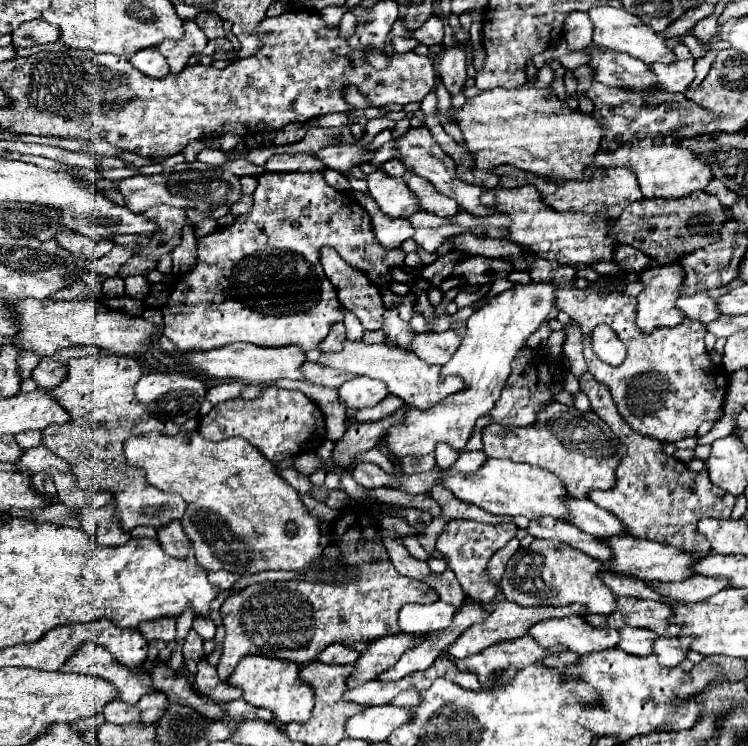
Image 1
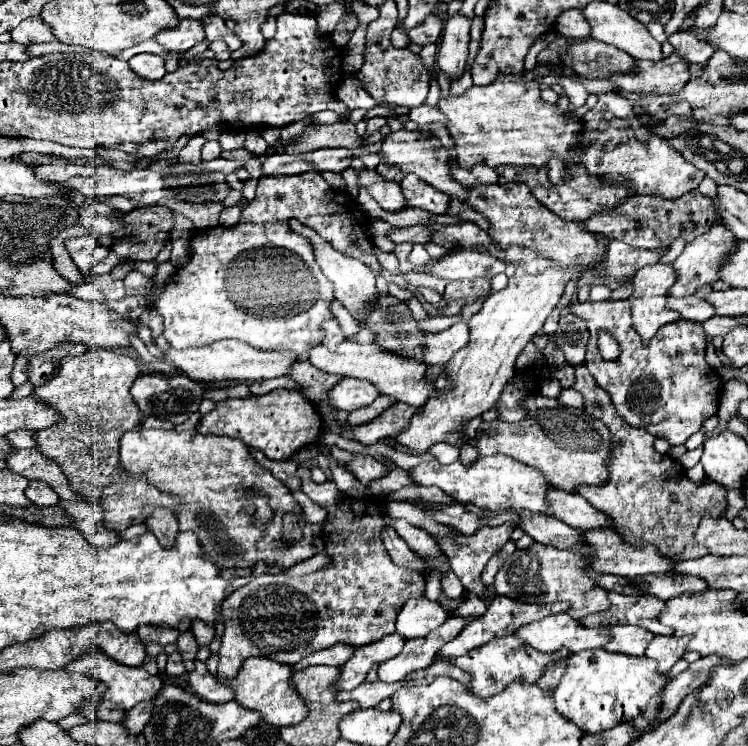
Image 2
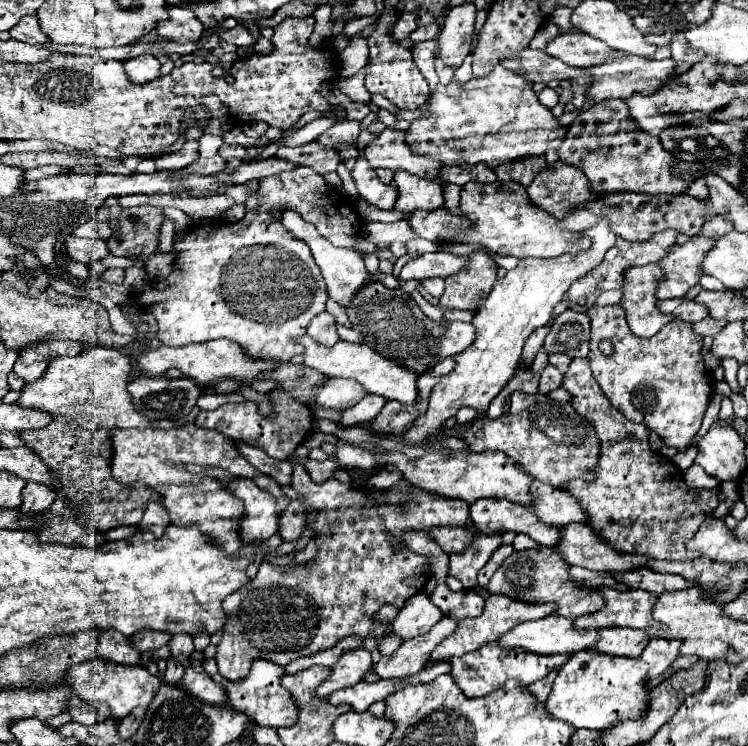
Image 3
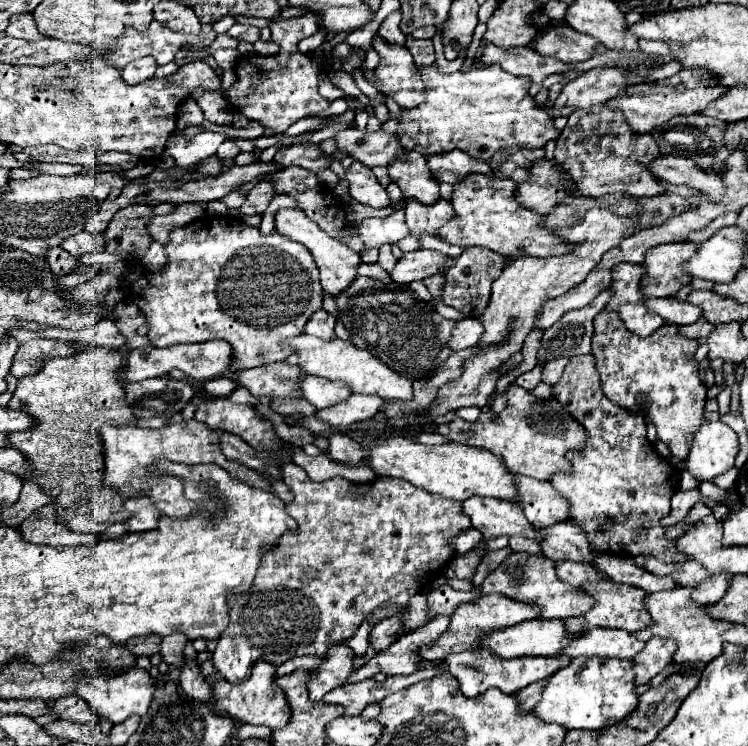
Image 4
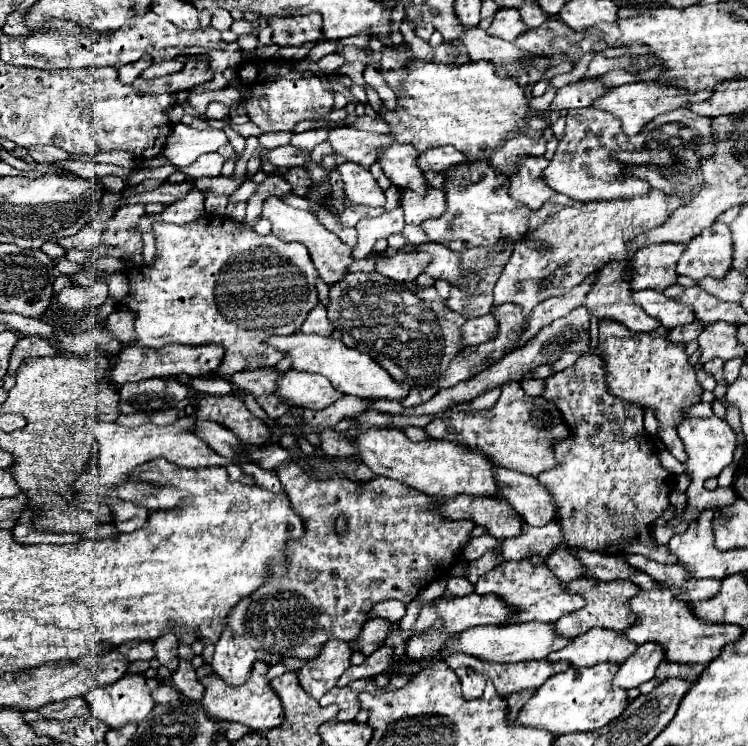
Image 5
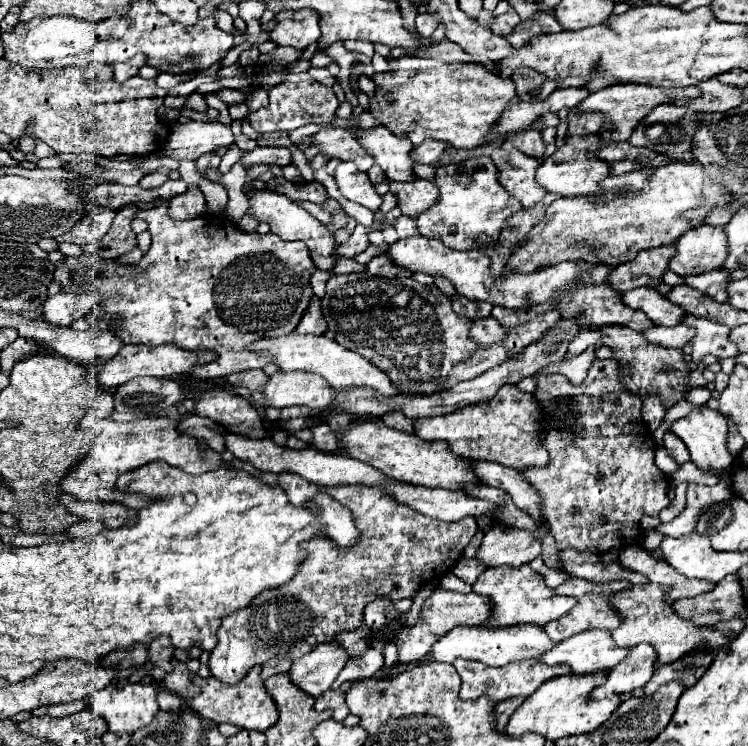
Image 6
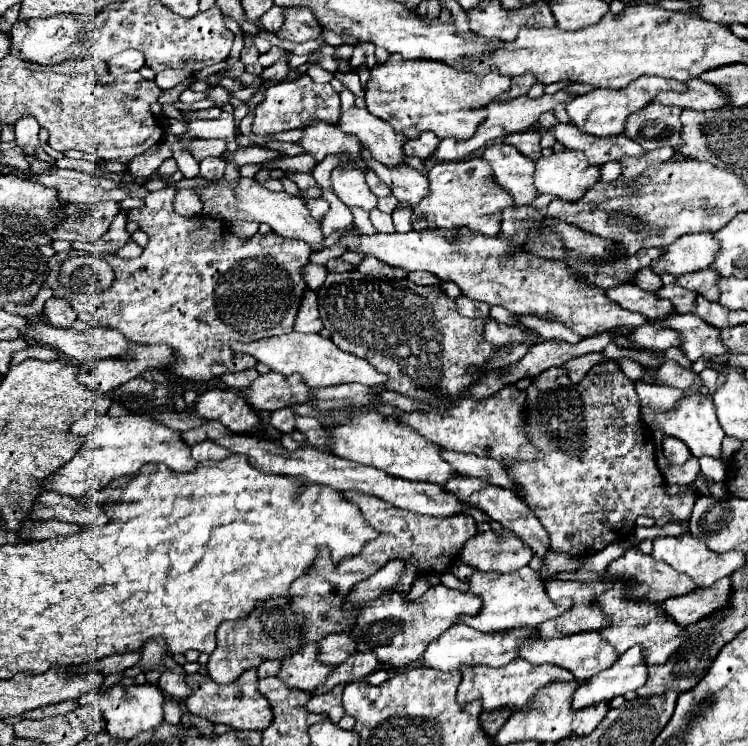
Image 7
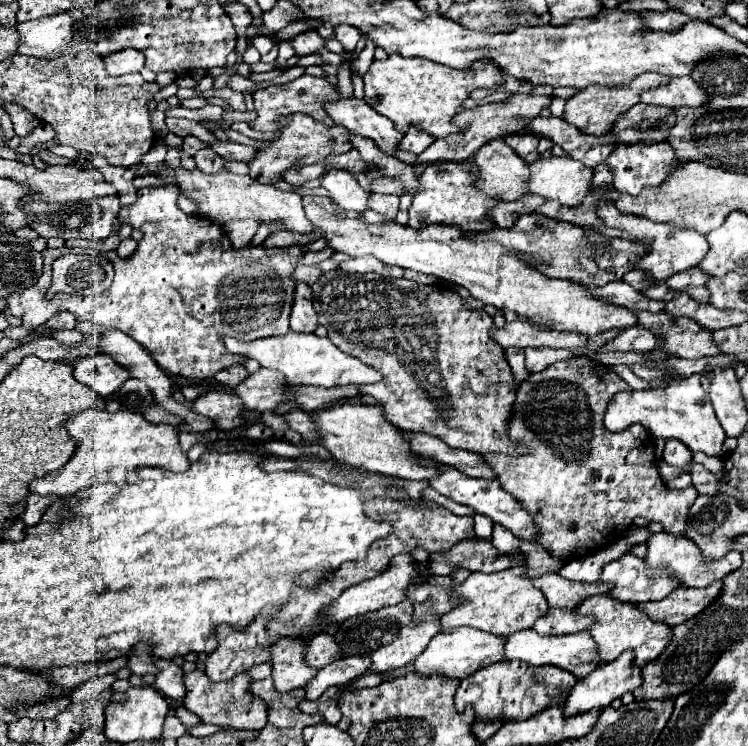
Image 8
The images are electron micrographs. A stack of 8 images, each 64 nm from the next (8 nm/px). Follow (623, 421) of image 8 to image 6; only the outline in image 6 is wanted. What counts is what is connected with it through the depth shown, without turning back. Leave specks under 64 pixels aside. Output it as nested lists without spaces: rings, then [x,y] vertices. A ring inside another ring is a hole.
[[[698,406],[688,416],[672,422],[670,432],[686,444],[692,462],[696,462],[702,470],[726,470],[732,464],[732,456],[726,448],[728,424],[718,410]]]

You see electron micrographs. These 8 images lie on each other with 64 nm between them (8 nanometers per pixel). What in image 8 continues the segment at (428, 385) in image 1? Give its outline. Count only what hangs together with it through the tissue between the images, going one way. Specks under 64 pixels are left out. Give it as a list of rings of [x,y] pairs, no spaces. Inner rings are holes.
[[[290,330],[284,336],[268,336],[252,342],[242,342],[238,338],[222,338],[222,342],[232,354],[254,358],[260,362],[260,366],[282,372],[286,384],[292,386],[302,384],[302,386],[334,388],[334,386],[348,386],[348,384],[374,384],[380,380],[380,372],[366,366],[358,358],[344,354],[328,338],[318,338],[316,334]]]

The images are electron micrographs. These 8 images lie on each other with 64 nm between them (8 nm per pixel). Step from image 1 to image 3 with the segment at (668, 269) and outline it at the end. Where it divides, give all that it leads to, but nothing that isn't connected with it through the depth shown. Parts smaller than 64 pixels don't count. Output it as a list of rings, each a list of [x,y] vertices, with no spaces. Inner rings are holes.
[[[646,264],[646,266],[632,266],[624,272],[622,278],[622,300],[620,306],[626,312],[626,322],[630,326],[630,330],[640,336],[640,338],[652,338],[664,324],[672,322],[672,316],[664,316],[658,312],[656,308],[656,296],[652,296],[652,292],[656,290],[656,280],[660,278],[660,268],[656,268],[656,264]]]

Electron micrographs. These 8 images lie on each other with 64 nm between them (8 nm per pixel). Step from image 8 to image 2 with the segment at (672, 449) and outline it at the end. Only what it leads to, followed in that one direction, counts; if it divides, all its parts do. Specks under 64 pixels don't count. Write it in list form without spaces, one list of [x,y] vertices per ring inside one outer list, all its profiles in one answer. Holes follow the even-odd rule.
[[[618,300],[618,302],[572,302],[570,308],[572,314],[582,316],[584,320],[588,320],[588,332],[590,332],[590,340],[588,340],[588,350],[586,350],[586,366],[590,370],[590,374],[594,376],[594,380],[598,382],[600,388],[604,388],[610,398],[612,404],[616,408],[616,412],[632,426],[636,428],[644,428],[648,430],[652,436],[664,438],[668,444],[684,444],[694,432],[698,432],[702,428],[702,422],[706,418],[710,418],[712,414],[716,414],[716,402],[718,402],[718,394],[720,394],[720,378],[714,372],[714,368],[710,368],[704,360],[704,350],[706,350],[706,336],[704,330],[700,328],[700,324],[692,324],[690,320],[678,320],[672,324],[662,326],[654,338],[650,338],[648,342],[642,342],[642,338],[634,332],[632,328],[632,320],[630,320],[630,312],[628,312],[628,300]],[[600,330],[606,330],[608,334],[614,336],[614,340],[618,344],[622,344],[622,354],[616,360],[604,360],[598,354],[598,334]]]

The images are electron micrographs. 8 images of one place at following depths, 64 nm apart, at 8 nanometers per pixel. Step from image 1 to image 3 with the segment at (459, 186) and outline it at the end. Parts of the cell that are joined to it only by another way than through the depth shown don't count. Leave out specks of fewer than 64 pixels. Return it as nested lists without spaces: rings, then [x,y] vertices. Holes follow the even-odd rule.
[[[382,130],[372,142],[366,144],[366,148],[358,148],[358,154],[364,156],[372,168],[404,168],[412,174],[438,180],[440,162],[414,156],[404,140],[402,130]]]

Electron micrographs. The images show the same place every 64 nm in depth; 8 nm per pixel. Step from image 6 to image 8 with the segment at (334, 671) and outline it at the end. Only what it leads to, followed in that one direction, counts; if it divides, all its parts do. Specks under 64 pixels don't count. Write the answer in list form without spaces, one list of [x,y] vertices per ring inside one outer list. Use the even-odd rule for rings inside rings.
[[[282,638],[270,648],[270,664],[272,664],[272,680],[278,692],[288,692],[294,688],[302,688],[316,670],[308,668],[302,662],[304,644],[298,640]]]

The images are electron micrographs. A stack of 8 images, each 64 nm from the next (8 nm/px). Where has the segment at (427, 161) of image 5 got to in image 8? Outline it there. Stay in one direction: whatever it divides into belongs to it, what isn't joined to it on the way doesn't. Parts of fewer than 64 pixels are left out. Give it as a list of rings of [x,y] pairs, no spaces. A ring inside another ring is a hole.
[[[410,128],[404,138],[400,140],[400,148],[402,150],[410,150],[414,154],[420,154],[424,148],[428,148],[428,144],[432,144],[432,136],[428,136],[426,132],[420,132],[416,128]]]

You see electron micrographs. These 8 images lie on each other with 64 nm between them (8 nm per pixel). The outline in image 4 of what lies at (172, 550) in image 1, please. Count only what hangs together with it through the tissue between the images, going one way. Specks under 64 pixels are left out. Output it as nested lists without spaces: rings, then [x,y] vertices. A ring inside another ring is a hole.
[[[130,498],[124,502],[124,508],[132,514],[126,520],[128,532],[144,532],[156,528],[160,510],[156,510],[148,498]]]

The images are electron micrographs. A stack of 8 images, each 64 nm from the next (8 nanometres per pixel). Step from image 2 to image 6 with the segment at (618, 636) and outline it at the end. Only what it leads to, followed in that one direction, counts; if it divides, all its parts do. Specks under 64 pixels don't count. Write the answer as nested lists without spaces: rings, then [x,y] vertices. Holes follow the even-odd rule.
[[[580,632],[562,642],[556,642],[552,650],[536,656],[542,664],[568,664],[574,674],[592,674],[616,666],[626,658],[626,648],[616,648],[610,640],[610,632]]]

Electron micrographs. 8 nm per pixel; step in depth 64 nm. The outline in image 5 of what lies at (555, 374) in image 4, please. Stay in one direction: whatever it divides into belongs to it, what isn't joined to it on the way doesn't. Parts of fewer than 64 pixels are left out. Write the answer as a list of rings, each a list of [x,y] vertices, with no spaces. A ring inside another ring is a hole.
[[[564,353],[560,359],[552,364],[553,374],[572,366],[577,361],[579,356],[580,355],[577,353]]]

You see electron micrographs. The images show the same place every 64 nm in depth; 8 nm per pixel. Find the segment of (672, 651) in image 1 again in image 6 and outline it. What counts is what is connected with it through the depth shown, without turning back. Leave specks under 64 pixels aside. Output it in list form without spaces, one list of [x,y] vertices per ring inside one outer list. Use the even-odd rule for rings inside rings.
[[[650,644],[634,646],[628,652],[628,656],[606,674],[606,682],[590,692],[590,700],[600,700],[610,694],[632,692],[636,688],[646,686],[648,680],[652,678],[654,662],[656,652],[652,652]]]

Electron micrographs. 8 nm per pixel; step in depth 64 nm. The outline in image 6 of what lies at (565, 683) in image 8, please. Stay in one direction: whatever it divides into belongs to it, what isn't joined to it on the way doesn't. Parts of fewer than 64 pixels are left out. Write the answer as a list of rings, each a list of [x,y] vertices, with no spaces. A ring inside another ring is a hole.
[[[456,660],[454,668],[458,670],[460,678],[462,678],[462,688],[460,688],[460,698],[462,700],[476,700],[480,696],[488,696],[492,702],[502,702],[508,698],[516,698],[516,696],[530,696],[536,692],[536,688],[542,686],[542,682],[556,678],[556,676],[568,676],[570,668],[568,666],[548,666],[548,664],[540,664],[536,660],[520,660],[520,662],[512,662],[508,666],[500,666],[500,668],[488,668],[484,664],[476,664],[470,660]]]

